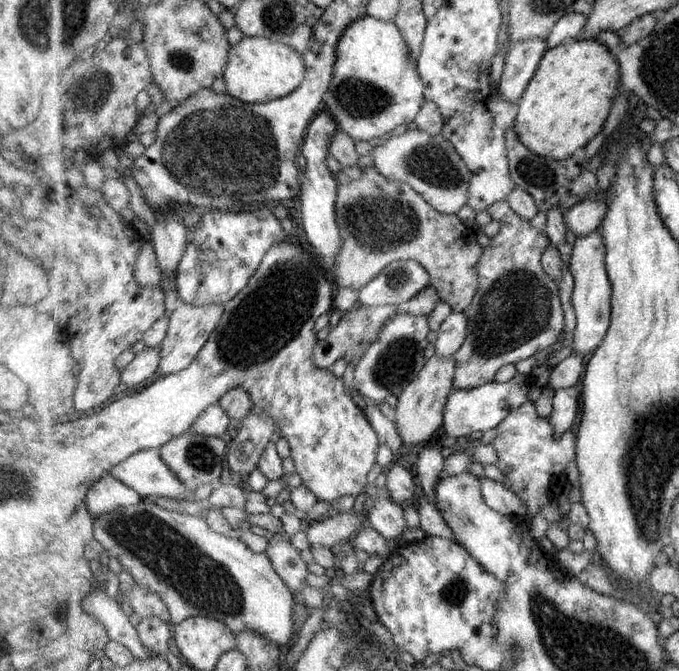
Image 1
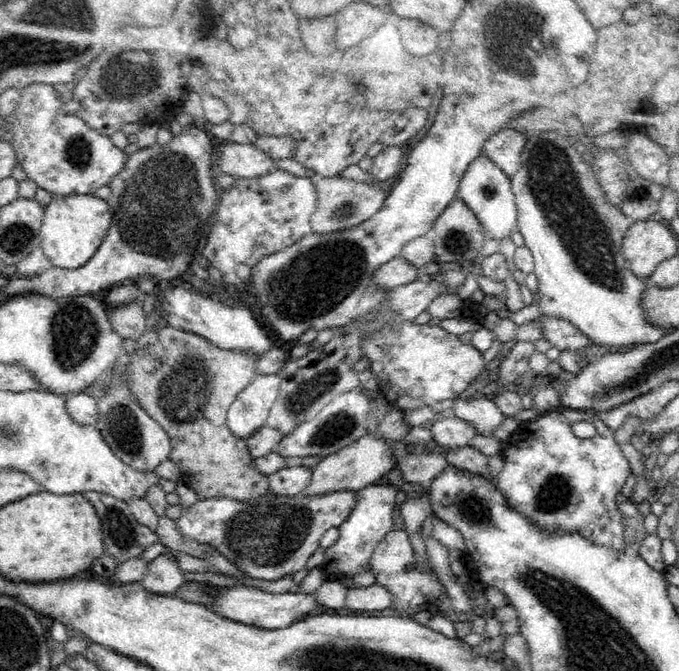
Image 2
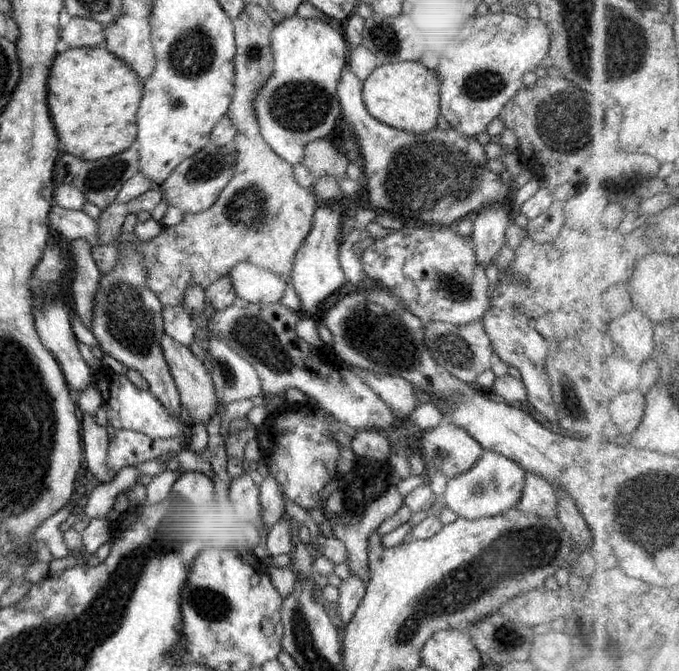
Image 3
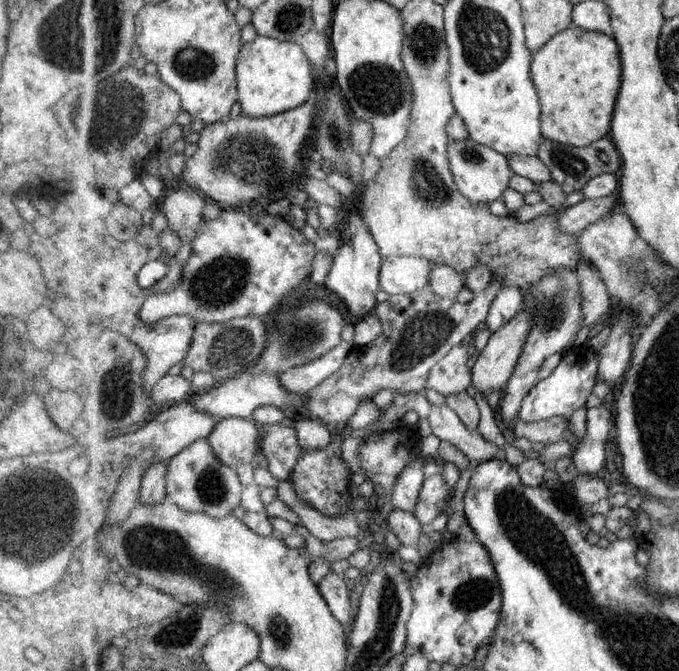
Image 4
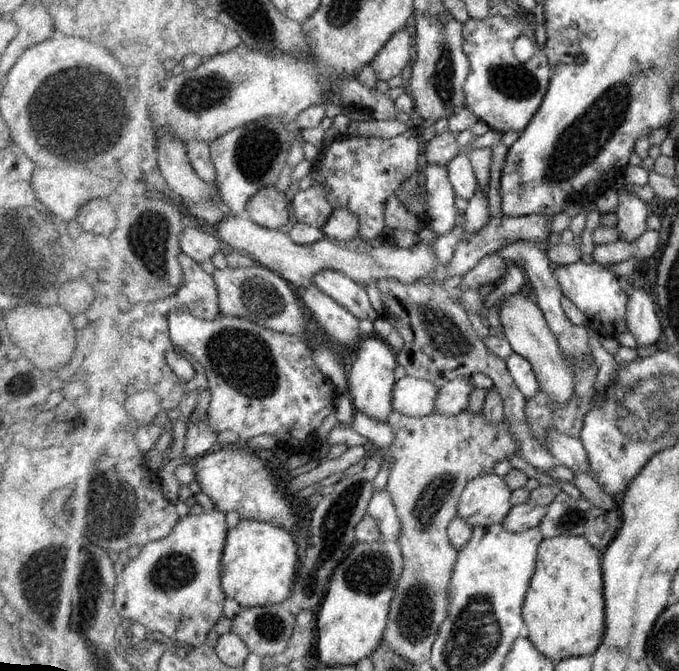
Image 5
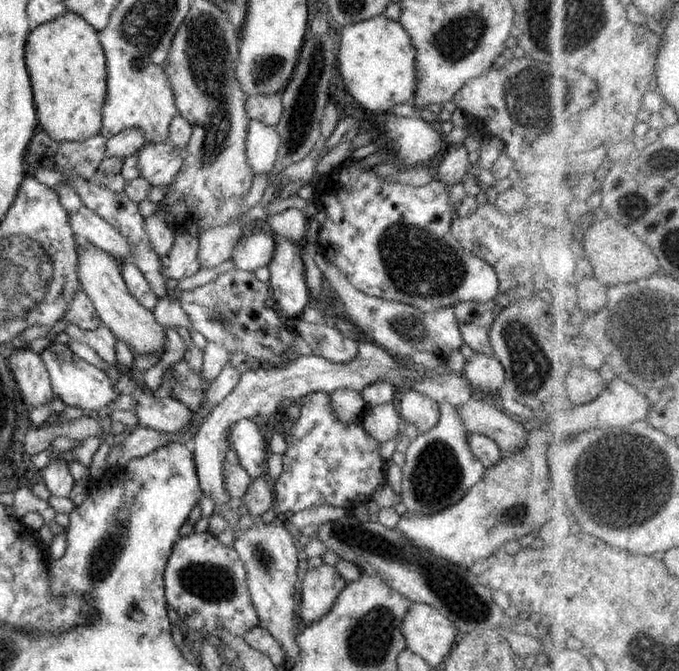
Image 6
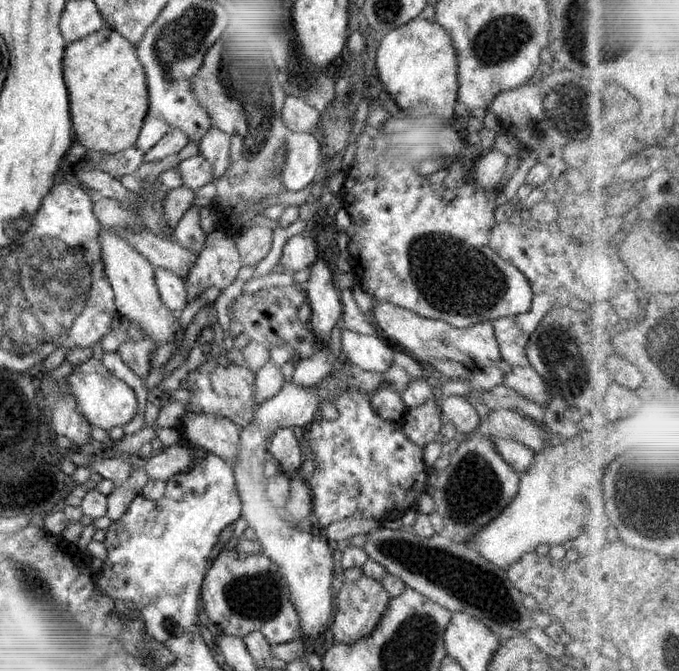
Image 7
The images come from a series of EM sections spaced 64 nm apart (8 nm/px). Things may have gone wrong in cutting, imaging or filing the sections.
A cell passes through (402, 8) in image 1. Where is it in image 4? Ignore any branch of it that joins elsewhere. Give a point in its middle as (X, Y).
(411, 208)

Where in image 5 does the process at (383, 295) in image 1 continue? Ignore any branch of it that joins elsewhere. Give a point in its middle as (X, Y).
(414, 395)

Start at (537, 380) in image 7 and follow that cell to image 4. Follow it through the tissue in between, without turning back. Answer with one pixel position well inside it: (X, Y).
(172, 388)

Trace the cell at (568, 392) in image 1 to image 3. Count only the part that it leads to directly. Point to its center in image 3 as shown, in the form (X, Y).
(95, 438)

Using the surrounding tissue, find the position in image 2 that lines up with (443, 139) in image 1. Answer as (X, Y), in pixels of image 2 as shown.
(95, 428)

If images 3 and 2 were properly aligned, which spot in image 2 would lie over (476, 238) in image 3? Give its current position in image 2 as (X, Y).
(231, 170)

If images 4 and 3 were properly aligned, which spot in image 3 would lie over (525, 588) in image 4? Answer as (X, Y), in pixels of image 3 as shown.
(164, 603)

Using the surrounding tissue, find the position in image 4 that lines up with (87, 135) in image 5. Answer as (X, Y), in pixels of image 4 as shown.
(44, 494)

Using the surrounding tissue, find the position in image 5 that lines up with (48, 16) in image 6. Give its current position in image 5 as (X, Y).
(571, 661)

